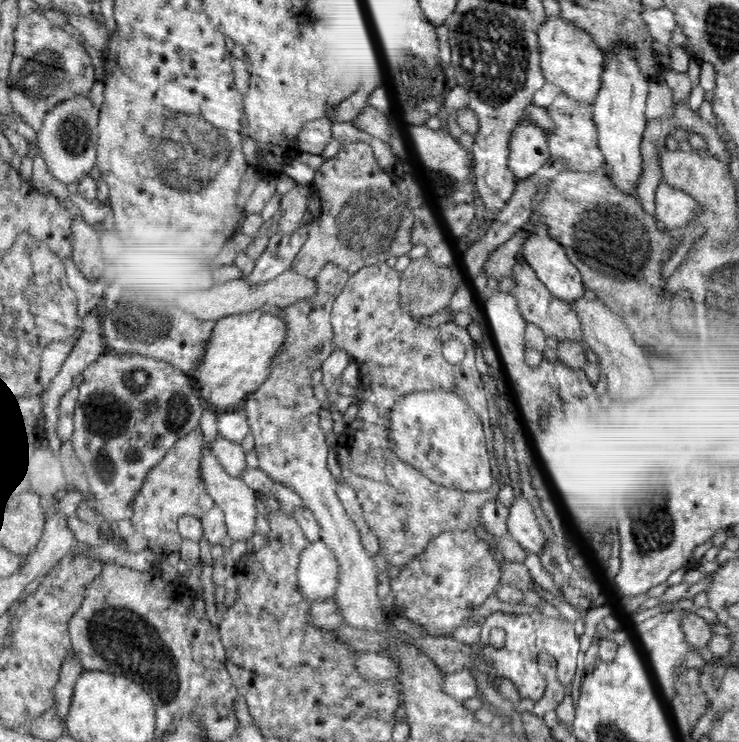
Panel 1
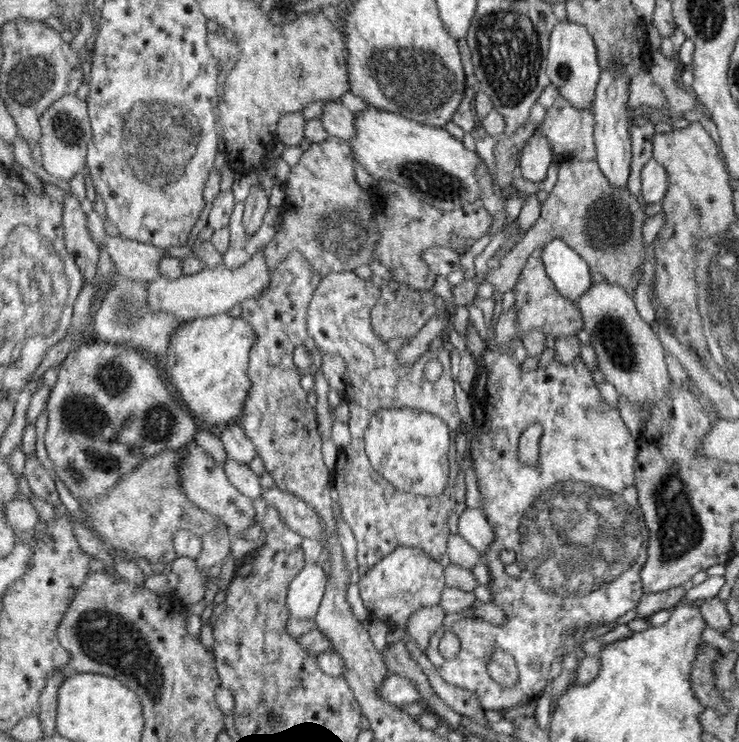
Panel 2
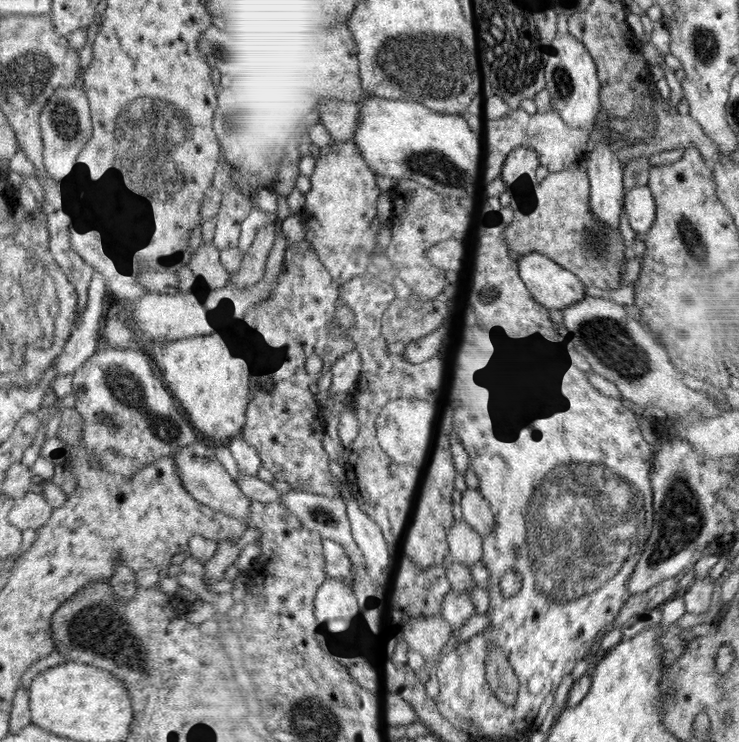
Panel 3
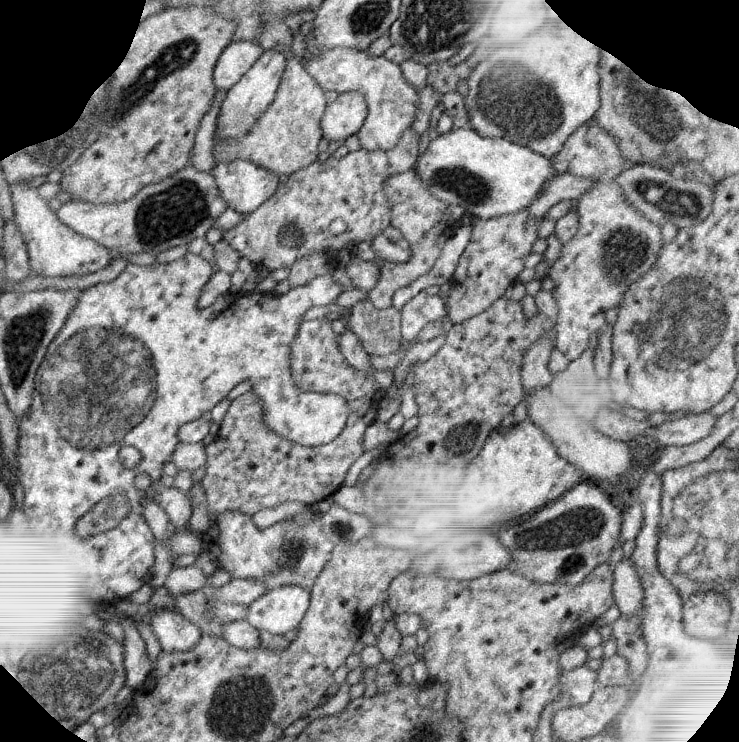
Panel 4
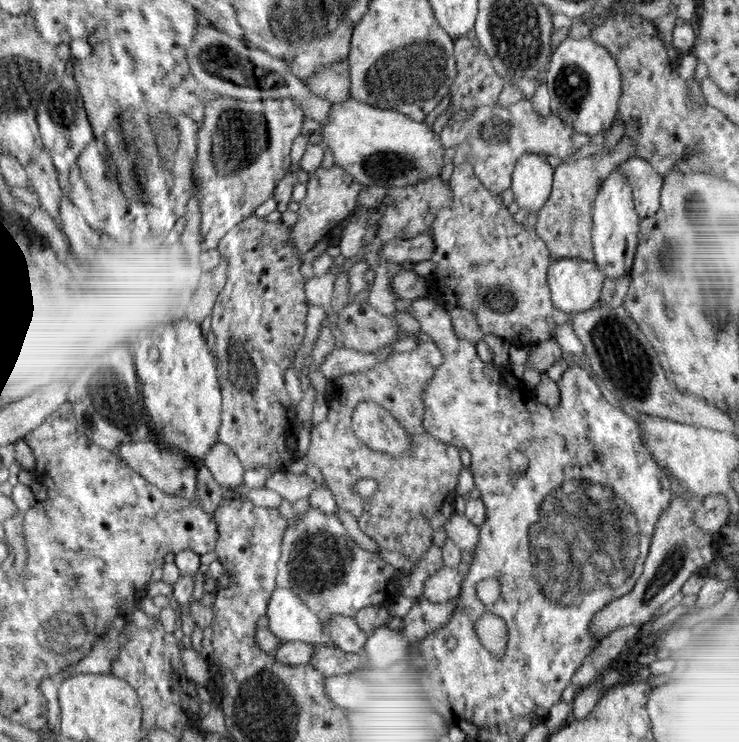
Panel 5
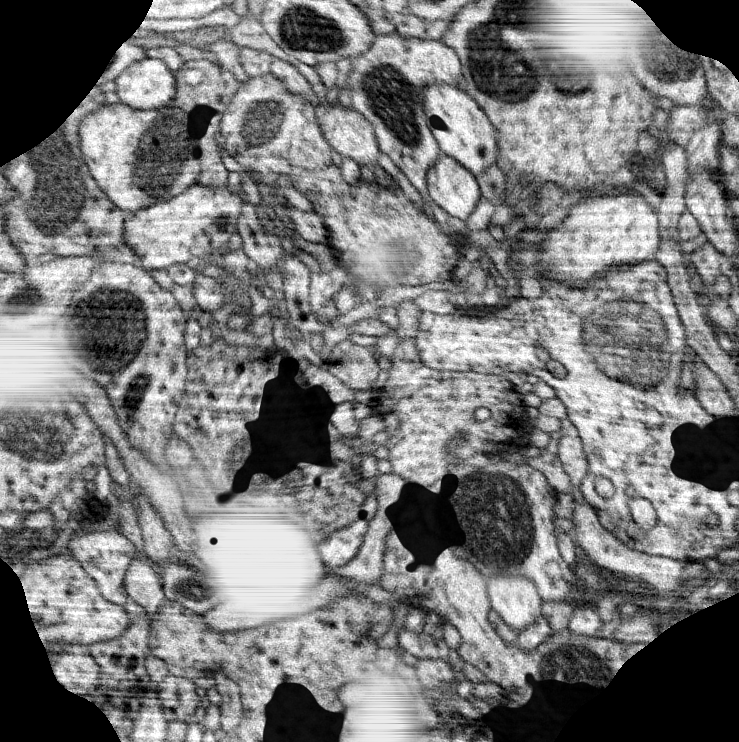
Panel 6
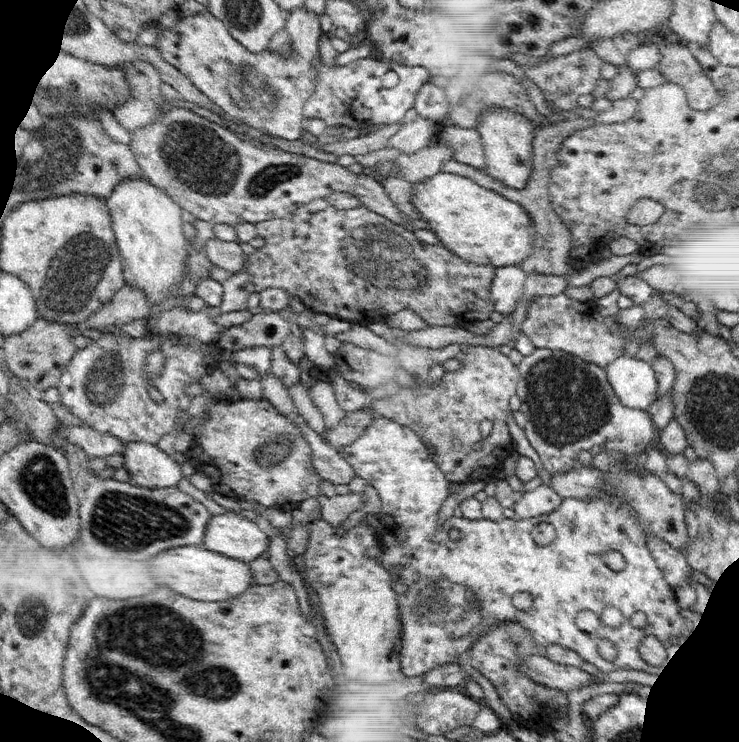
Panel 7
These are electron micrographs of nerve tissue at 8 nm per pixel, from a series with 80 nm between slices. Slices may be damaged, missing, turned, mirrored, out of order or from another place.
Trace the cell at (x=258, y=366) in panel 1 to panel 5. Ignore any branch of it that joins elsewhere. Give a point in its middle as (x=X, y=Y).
(x=179, y=379)

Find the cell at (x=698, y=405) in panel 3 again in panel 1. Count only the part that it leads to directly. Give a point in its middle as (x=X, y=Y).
(x=626, y=366)

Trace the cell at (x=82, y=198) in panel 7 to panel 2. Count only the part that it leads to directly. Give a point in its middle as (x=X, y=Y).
(x=404, y=61)

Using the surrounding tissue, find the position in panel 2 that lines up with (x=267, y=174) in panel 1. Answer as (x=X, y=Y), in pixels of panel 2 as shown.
(x=240, y=161)

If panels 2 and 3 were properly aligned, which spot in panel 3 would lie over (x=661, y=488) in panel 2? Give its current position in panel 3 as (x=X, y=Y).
(x=671, y=470)

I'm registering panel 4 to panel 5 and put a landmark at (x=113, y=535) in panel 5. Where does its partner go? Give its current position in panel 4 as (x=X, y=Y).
(x=481, y=646)

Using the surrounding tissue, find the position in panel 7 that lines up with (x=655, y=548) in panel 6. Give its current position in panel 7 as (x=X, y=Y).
(x=639, y=554)

